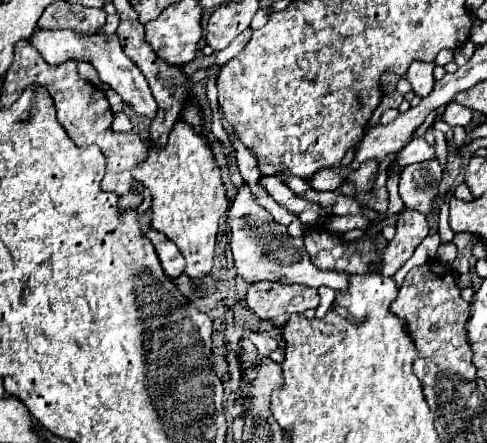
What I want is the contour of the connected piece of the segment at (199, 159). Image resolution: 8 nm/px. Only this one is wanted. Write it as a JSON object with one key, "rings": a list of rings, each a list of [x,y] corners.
{"rings":[[[180,118],[180,120],[176,120],[176,124],[172,128],[166,146],[158,146],[148,140],[148,158],[144,162],[140,162],[132,174],[140,184],[144,184],[152,192],[152,228],[162,232],[164,236],[168,236],[180,248],[182,256],[186,258],[184,272],[192,280],[200,280],[202,276],[206,276],[210,272],[212,260],[214,260],[218,222],[226,214],[226,208],[228,208],[224,184],[220,178],[220,164],[214,158],[212,146],[206,142],[206,138],[200,132],[196,132],[196,128],[192,124],[188,124],[186,120]]]}

